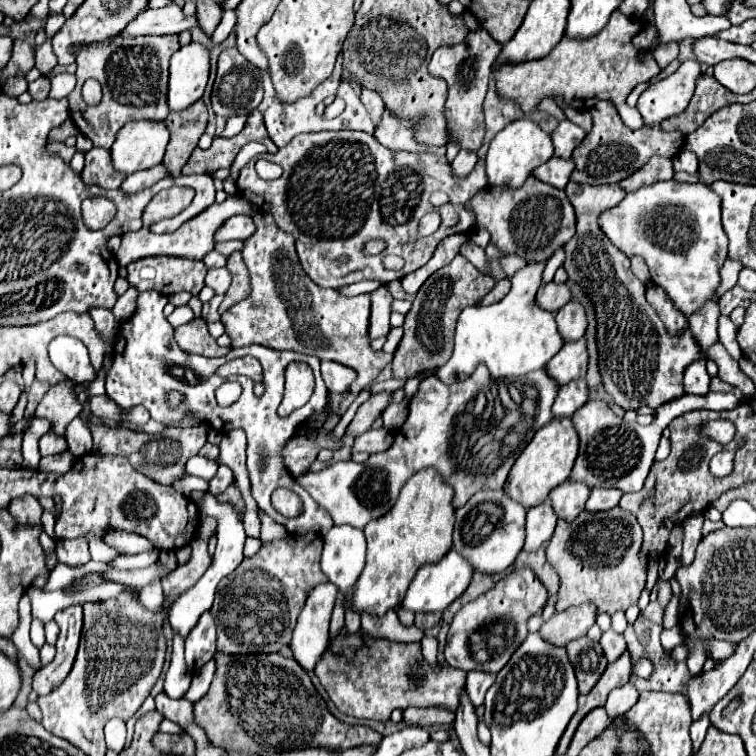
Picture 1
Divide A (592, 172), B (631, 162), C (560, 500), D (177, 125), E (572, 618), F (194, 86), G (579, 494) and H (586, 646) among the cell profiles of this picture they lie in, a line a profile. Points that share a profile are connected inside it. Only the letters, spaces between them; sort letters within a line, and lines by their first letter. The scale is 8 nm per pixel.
A B
C G
D
E
F
H

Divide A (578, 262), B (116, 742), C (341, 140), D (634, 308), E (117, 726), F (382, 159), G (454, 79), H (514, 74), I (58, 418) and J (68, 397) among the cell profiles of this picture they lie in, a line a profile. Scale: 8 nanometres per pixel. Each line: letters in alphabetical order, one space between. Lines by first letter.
A D
B E
C F
G
H
I J

